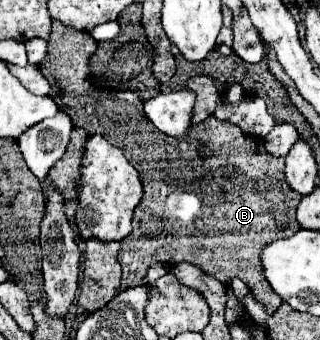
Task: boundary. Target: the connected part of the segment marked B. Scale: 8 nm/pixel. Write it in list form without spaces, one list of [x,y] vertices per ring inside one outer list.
[[[54,20],[52,34],[48,40],[48,54],[40,62],[40,70],[46,76],[46,80],[52,84],[50,98],[54,98],[60,110],[70,114],[74,126],[80,126],[90,134],[100,134],[108,142],[118,146],[126,154],[130,164],[140,172],[140,178],[144,182],[144,196],[142,196],[142,202],[138,204],[138,210],[134,210],[134,220],[132,220],[134,234],[122,240],[122,250],[120,250],[122,280],[116,292],[124,292],[126,288],[144,284],[146,272],[154,262],[162,262],[170,266],[178,262],[188,262],[198,266],[206,276],[214,276],[224,286],[228,286],[232,278],[240,278],[242,282],[248,284],[252,294],[256,294],[256,298],[268,310],[276,310],[282,304],[282,298],[272,290],[270,282],[266,280],[260,254],[270,242],[278,238],[288,238],[302,228],[296,220],[296,208],[300,204],[300,198],[298,198],[298,192],[294,192],[286,182],[284,158],[270,154],[266,150],[264,138],[244,136],[236,124],[232,124],[230,120],[220,120],[214,114],[210,114],[204,122],[196,124],[194,128],[194,136],[206,138],[206,142],[214,146],[214,154],[210,154],[210,158],[198,158],[198,154],[188,158],[186,152],[194,152],[194,146],[190,146],[186,138],[178,140],[162,134],[146,118],[142,108],[144,100],[140,100],[136,90],[112,90],[112,88],[100,86],[92,78],[90,56],[94,54],[96,46],[98,42],[90,34],[78,32]]]

